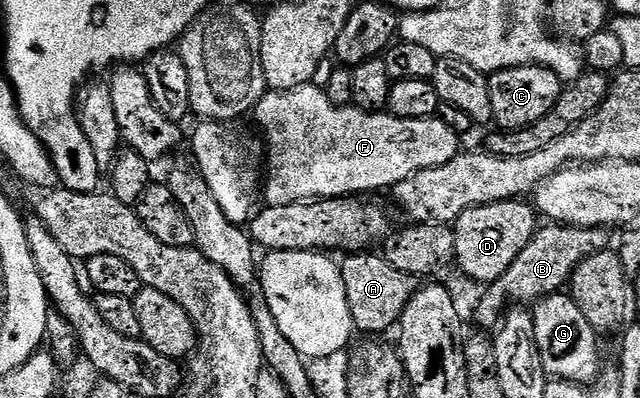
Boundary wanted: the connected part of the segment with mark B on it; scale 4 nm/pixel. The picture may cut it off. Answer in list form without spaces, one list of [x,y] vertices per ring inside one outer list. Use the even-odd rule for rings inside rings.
[[[541,225],[530,244],[526,244],[526,248],[518,252],[518,260],[514,260],[514,264],[506,268],[504,275],[487,287],[488,294],[481,296],[480,303],[476,306],[477,324],[490,325],[492,314],[496,320],[503,319],[509,304],[535,304],[541,298],[561,293],[571,283],[572,273],[578,268],[578,264],[582,264],[582,260],[613,245],[612,234],[611,229],[602,226]]]

